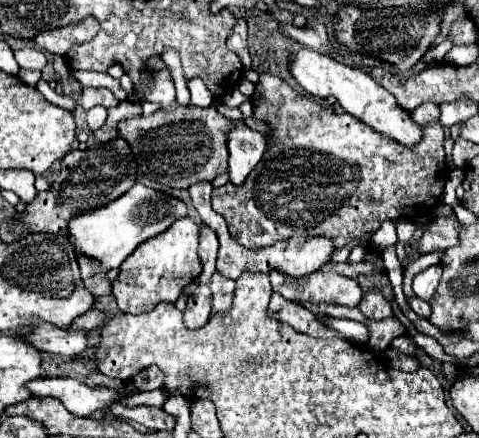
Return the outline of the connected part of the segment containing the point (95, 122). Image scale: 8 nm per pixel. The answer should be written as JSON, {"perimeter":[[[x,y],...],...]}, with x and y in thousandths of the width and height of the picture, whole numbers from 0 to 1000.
{"perimeter":[[[192,244],[184,258],[180,258],[180,281],[192,299],[209,295],[213,281],[221,276],[221,249],[217,244]]]}

